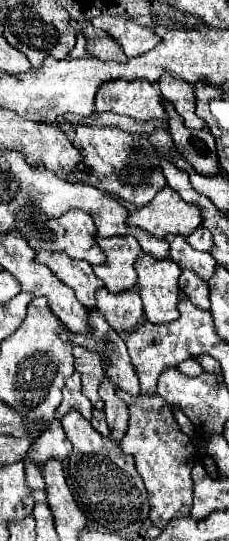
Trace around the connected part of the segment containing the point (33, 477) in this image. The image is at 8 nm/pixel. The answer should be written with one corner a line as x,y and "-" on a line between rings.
27,461
25,463
27,467
25,467
25,475
27,475
27,485
29,485
29,489
45,489
45,481
43,481
43,475
41,475
41,471
39,471
39,467
35,465
35,463
31,463
31,461

